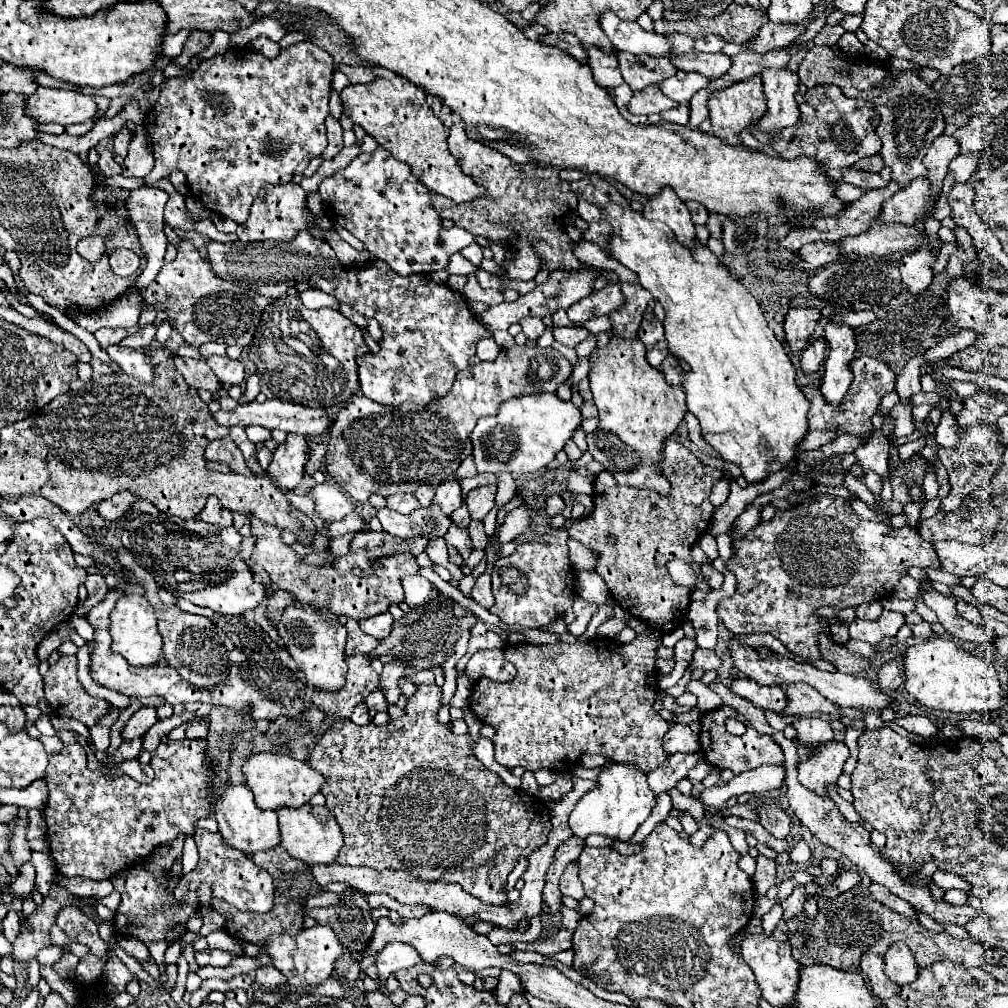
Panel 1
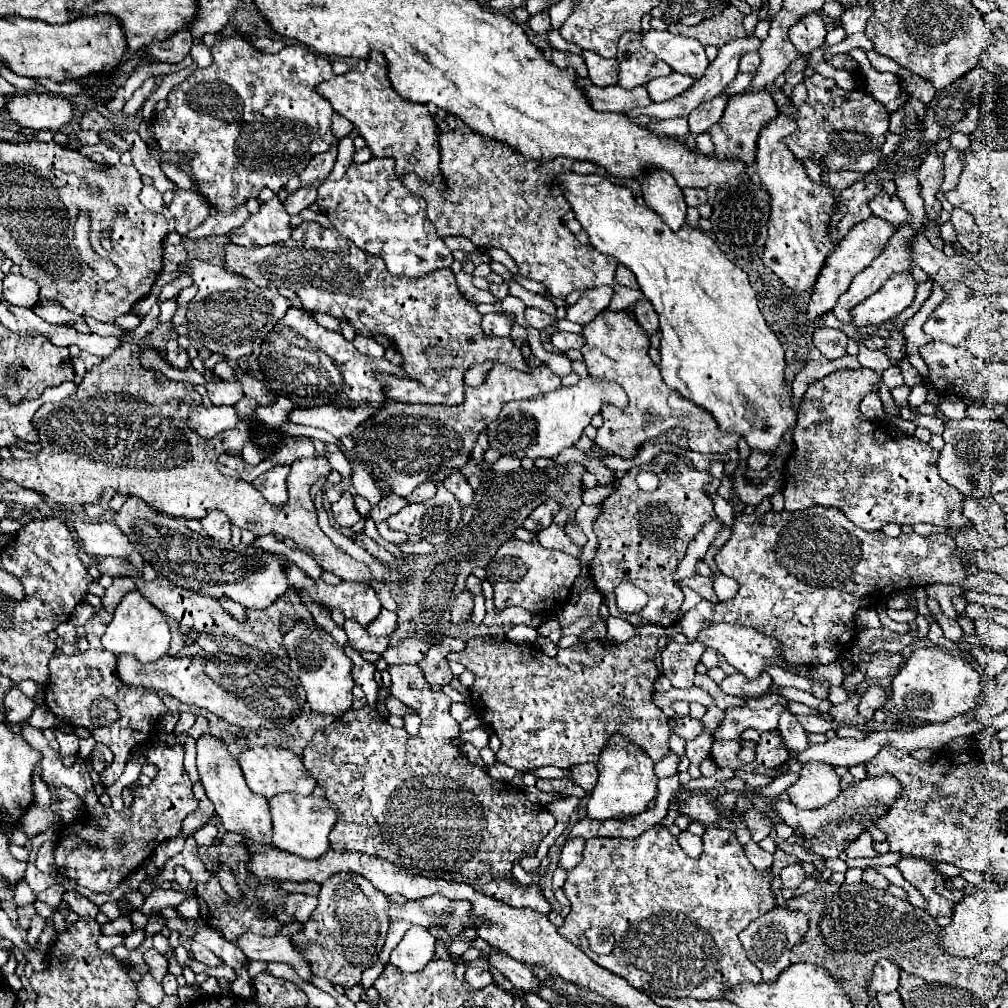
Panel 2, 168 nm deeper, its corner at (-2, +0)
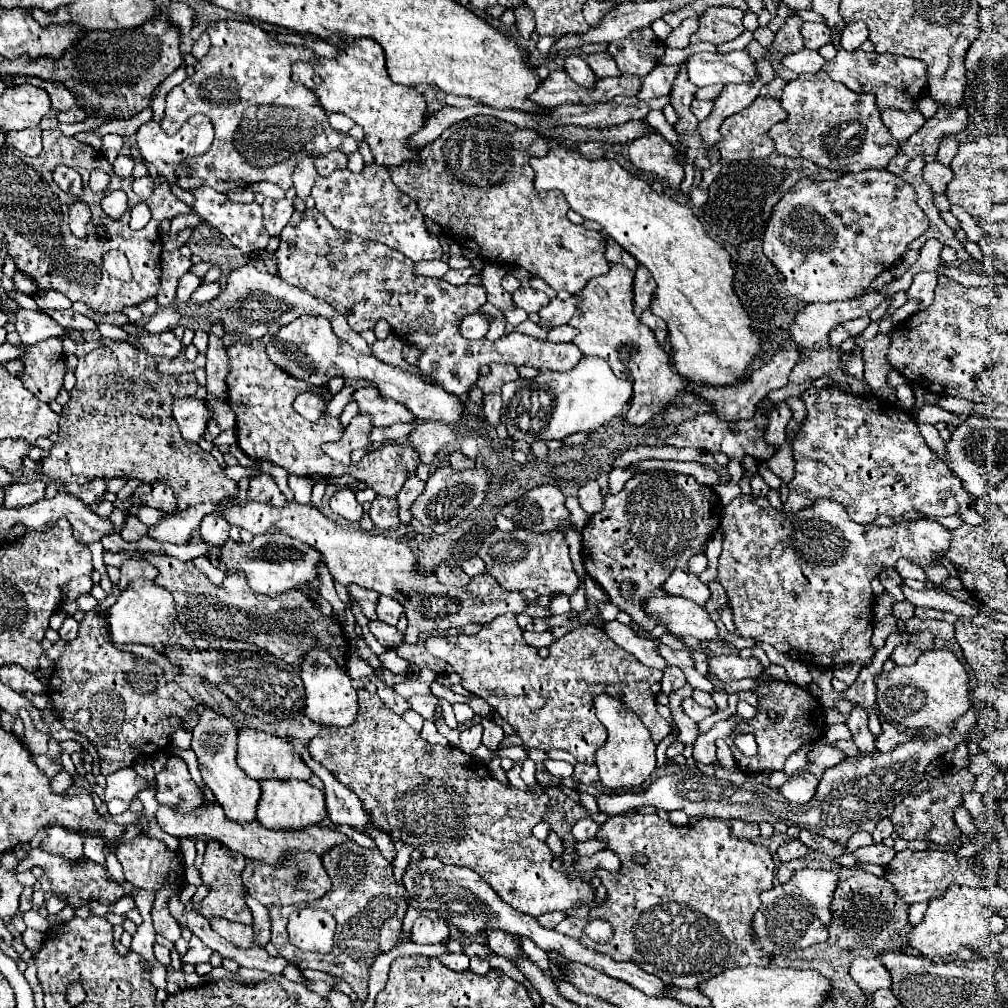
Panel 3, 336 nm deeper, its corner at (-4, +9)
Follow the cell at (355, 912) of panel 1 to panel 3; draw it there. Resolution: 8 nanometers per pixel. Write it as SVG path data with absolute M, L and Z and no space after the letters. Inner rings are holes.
M350 839L350 843L342 843L342 847L332 847L330 851L326 851L326 855L322 855L322 863L324 863L326 873L332 879L332 889L322 899L302 903L302 907L310 905L316 909L326 909L336 917L338 925L336 925L332 951L326 954L306 952L290 945L286 923L294 907L272 907L270 909L272 945L278 949L280 957L298 965L300 969L318 969L334 977L340 977L350 987L354 985L354 992L364 1003L368 997L367 983L363 985L366 989L361 989L360 985L355 988L354 980L368 980L370 967L374 965L376 957L382 953L388 953L400 941L402 919L408 911L408 893L404 885L396 881L392 873L392 865L380 855L380 851L376 847L372 849L360 847L354 839ZM344 927L350 927L350 933L340 935Z

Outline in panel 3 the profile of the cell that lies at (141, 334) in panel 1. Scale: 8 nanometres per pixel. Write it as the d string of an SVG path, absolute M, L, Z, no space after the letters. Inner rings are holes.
M186 273L186 275L180 279L178 291L176 291L176 303L190 301L192 293L194 293L200 285L202 285L202 277L196 277L194 273Z

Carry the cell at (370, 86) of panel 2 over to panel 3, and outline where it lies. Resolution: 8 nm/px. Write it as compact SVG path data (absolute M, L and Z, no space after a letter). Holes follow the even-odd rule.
M352 39L346 41L334 59L320 57L316 61L298 61L292 67L292 79L312 89L318 95L318 103L324 107L324 111L344 113L360 125L364 129L364 141L368 143L378 165L390 167L418 159L418 153L412 151L406 141L408 135L416 133L424 125L424 95L414 87L398 85L388 77L384 51L376 41Z

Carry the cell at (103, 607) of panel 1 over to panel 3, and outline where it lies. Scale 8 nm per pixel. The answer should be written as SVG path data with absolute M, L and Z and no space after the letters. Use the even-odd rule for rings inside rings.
M128 559L124 561L124 565L120 567L120 581L118 581L118 587L120 591L124 591L128 587L128 583L136 577L144 577L144 579L156 579L158 575L158 569L142 559Z

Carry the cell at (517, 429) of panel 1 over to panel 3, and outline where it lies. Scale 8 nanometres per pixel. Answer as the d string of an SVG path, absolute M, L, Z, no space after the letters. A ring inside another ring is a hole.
M582 357L578 361L576 367L572 367L566 373L560 371L542 371L538 375L538 379L516 379L512 383L502 385L502 401L504 401L504 409L502 409L502 421L508 423L508 433L514 441L526 441L526 443L534 443L538 439L548 441L548 439L564 439L566 435L584 431L590 433L596 427L604 425L606 421L614 419L624 405L628 403L628 399L632 397L632 383L630 379L618 379L610 365L606 361L602 361L600 357Z

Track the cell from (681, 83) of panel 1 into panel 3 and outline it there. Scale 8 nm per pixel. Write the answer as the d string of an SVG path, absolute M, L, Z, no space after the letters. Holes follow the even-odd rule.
M676 65L654 67L654 71L650 71L650 75L646 75L642 79L642 87L640 87L636 97L642 99L642 101L648 101L648 99L654 99L654 97L668 95L670 89L672 89L672 81L676 79L678 69L680 67L676 67Z

